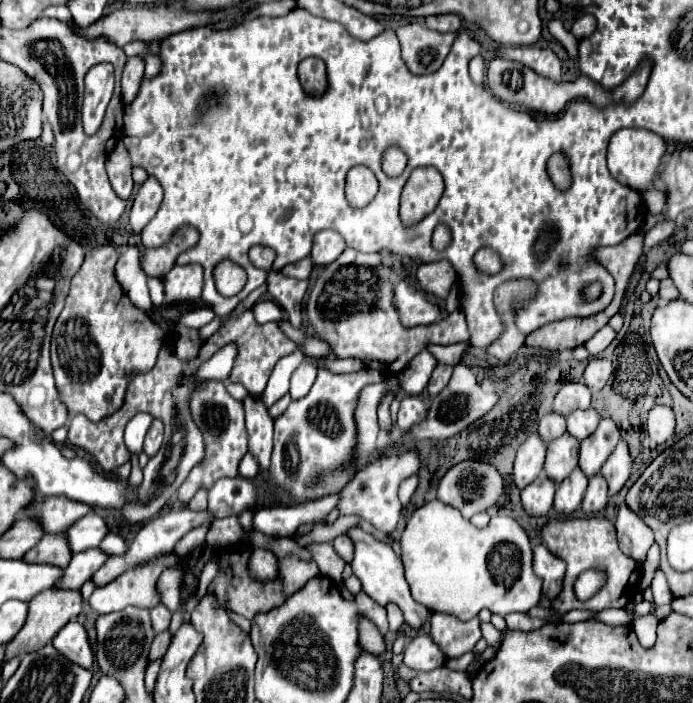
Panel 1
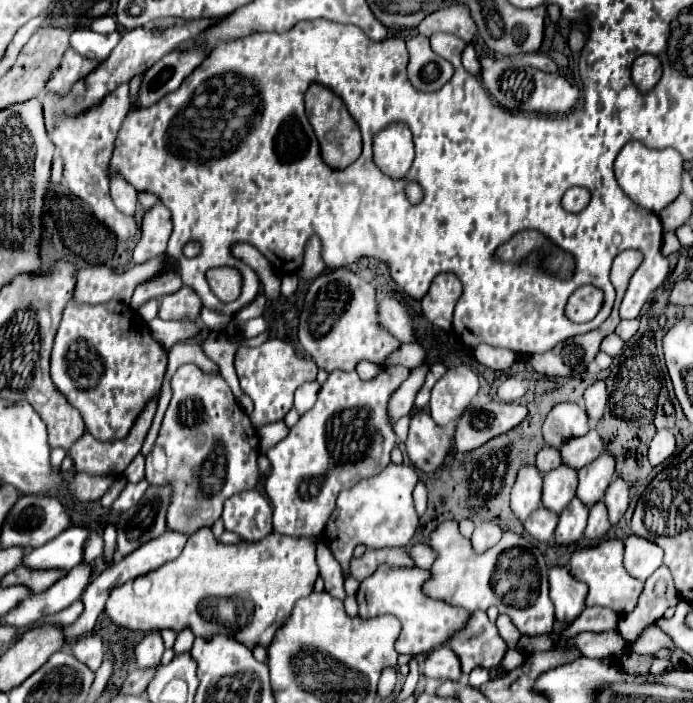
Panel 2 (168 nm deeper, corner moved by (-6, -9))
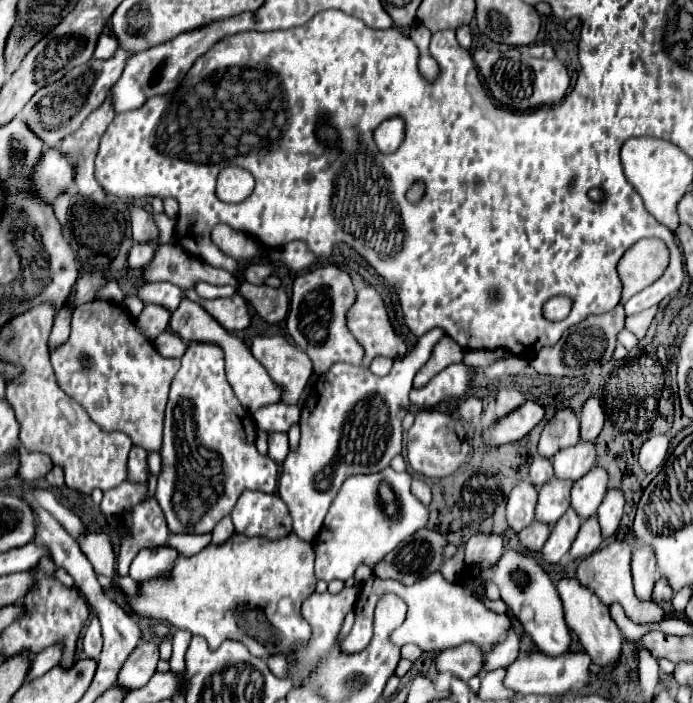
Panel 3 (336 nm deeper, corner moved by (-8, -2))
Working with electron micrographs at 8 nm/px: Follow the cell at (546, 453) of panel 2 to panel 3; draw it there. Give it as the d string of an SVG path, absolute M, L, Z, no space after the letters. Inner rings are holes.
M536 457L534 461L532 461L532 465L530 465L530 483L534 485L534 487L542 487L548 479L552 479L554 477L554 471L552 471L552 463L548 461L548 459L544 459L544 457Z

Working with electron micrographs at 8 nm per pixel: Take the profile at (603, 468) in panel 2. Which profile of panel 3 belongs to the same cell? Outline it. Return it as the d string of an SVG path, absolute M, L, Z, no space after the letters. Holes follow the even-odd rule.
M592 467L582 479L574 481L572 485L572 499L570 507L580 515L580 519L588 519L596 515L604 495L608 489L608 473L600 467Z

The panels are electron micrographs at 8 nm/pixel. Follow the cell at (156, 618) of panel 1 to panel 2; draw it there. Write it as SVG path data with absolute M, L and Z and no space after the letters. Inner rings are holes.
M148 632L136 646L136 666L138 668L158 666L162 652L164 652L164 640L160 632Z

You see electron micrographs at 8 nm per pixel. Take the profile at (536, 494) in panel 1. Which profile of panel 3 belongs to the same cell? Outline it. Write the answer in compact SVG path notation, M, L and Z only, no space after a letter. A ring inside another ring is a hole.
M532 521L524 531L518 533L520 549L522 551L528 551L528 553L540 551L544 547L546 539L548 539L548 533L550 533L550 527L548 525L538 523L538 521Z

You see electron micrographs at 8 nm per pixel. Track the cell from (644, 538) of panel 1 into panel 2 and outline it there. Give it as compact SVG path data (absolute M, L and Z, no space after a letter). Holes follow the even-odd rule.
M630 534L624 544L624 568L630 576L644 582L662 564L662 548L654 546L654 542L646 542L646 538L638 538L636 534Z

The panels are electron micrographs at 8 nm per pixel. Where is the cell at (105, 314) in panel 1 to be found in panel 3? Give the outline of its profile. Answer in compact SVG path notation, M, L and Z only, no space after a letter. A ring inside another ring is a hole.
M96 299L72 313L70 339L50 353L60 389L78 401L104 431L122 431L134 445L160 453L168 389L180 359L162 357L114 303Z

